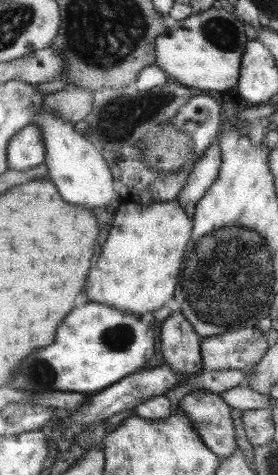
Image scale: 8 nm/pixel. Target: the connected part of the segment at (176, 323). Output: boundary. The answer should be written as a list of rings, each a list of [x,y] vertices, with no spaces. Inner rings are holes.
[[[173,311],[163,321],[160,327],[159,346],[161,354],[167,363],[174,371],[177,371],[183,378],[184,382],[191,376],[205,369],[202,364],[200,353],[200,337],[196,334],[192,324],[179,311]]]

